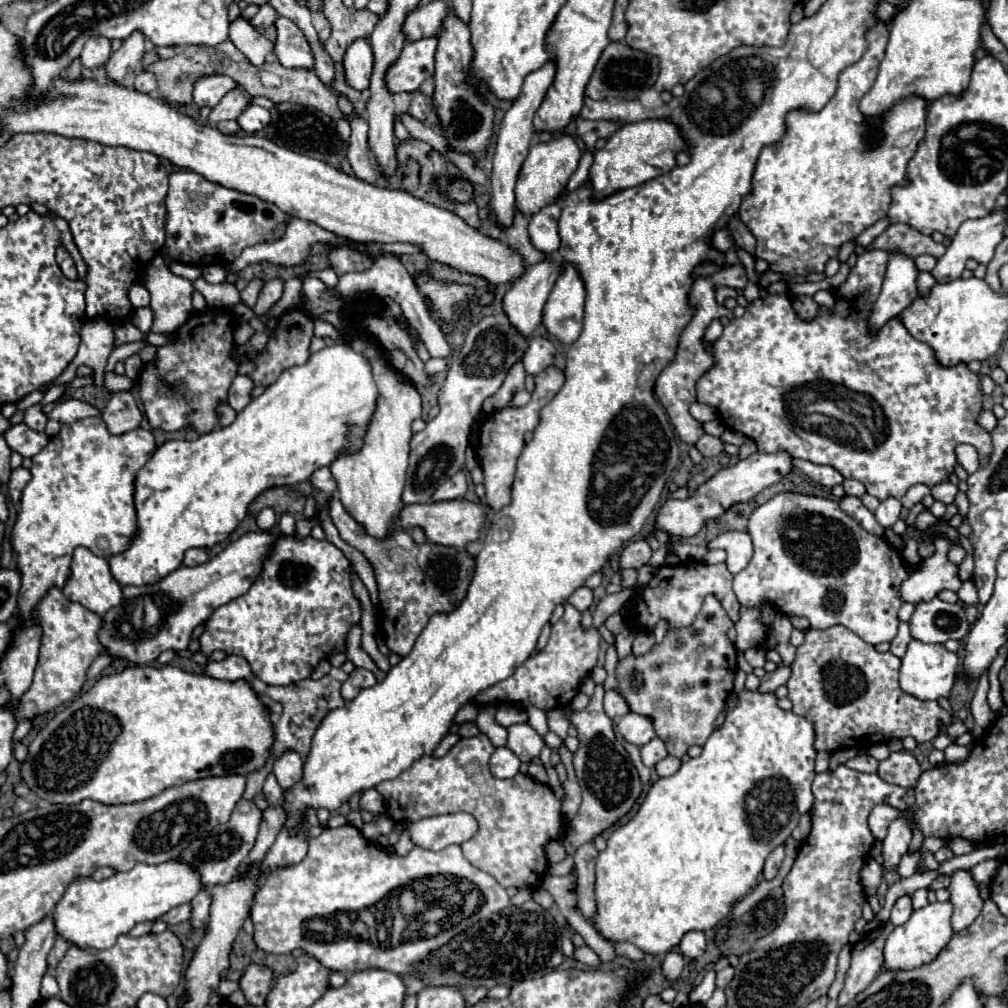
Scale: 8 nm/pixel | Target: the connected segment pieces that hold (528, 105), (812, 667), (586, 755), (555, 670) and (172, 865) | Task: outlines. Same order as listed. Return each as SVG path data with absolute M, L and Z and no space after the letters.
M546 62L542 68L538 68L536 72L528 74L522 86L520 96L514 100L512 108L504 114L504 120L500 124L500 132L498 132L498 140L496 140L496 154L492 158L492 174L490 174L490 184L492 184L492 198L490 198L490 208L492 214L496 218L496 222L502 228L510 228L514 222L514 214L518 212L516 208L516 196L514 196L514 186L520 174L520 168L528 156L530 144L532 144L532 136L534 136L534 126L532 126L532 118L536 114L536 110L542 104L542 98L548 90L548 86L554 80L554 72L556 66L554 62Z
M846 626L806 630L804 644L796 648L788 686L792 712L814 724L816 750L870 748L892 738L912 736L918 744L940 734L938 722L950 724L952 716L934 700L920 700L898 686L900 658L878 652Z
M596 684L594 696L590 704L578 712L572 714L570 720L578 728L578 740L580 746L574 754L574 770L582 786L582 804L572 822L568 822L566 836L564 836L564 848L568 855L562 862L549 866L546 875L566 875L570 871L571 863L578 846L584 842L592 842L598 834L602 834L606 828L614 826L620 818L624 818L632 806L636 804L638 796L642 794L642 784L638 778L638 772L628 758L628 752L624 746L616 740L612 730L612 720L606 716L602 708L602 696L604 696L602 684Z
M566 602L564 608L566 608L566 612L552 626L552 634L550 634L548 644L544 646L544 650L534 652L522 666L516 668L516 672L510 678L498 682L496 686L490 686L484 692L480 692L472 700L474 704L480 704L480 706L482 704L498 704L498 700L500 700L500 702L520 704L524 708L536 706L544 712L550 712L554 708L570 706L570 702L578 694L578 688L580 688L582 680L596 666L602 636L600 636L598 628L594 628L594 626L582 628L582 622L580 622L582 614L572 604Z
M176 860L156 864L156 866L136 864L132 870L116 872L114 876L110 876L106 880L100 880L100 882L96 882L92 878L86 878L86 876L78 876L66 886L64 896L60 898L60 902L54 908L52 920L54 920L56 934L62 936L66 942L70 942L78 948L98 948L98 950L102 950L102 948L110 948L120 934L128 934L138 922L146 922L146 920L154 922L156 918L160 918L168 910L180 906L184 902L190 902L202 888L204 886L200 884L198 872L192 870L188 864L180 864Z

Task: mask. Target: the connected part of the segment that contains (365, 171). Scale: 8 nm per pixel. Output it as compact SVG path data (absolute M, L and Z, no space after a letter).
M334 92L334 94L338 98L338 108L348 118L350 128L352 128L350 146L348 146L348 160L352 164L352 170L354 170L356 178L374 184L378 180L378 172L376 172L376 166L370 160L370 152L368 152L368 142L366 142L368 122L356 114L352 102L344 94L340 94L340 92Z

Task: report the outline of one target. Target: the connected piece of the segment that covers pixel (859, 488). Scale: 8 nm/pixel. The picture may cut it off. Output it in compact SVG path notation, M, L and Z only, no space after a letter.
M850 478L850 480L844 480L842 486L844 486L844 492L846 492L848 496L858 496L858 498L860 498L860 496L866 492L866 490L864 490L864 484L860 484L858 480L852 480L852 478Z

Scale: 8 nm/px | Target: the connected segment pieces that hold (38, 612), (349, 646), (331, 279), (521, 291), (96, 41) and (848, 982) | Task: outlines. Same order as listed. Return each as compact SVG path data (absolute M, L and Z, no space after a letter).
M50 588L46 592L46 596L34 606L34 618L36 624L42 628L40 656L32 686L18 698L18 704L14 706L18 722L34 720L36 716L52 712L58 706L70 702L82 690L86 682L86 672L94 658L104 652L104 646L100 646L98 640L100 626L104 626L104 618L64 598L60 588Z
M354 624L350 630L348 630L348 636L346 636L346 656L348 660L358 666L358 668L366 668L366 670L372 670L376 674L377 682L382 682L386 678L386 674L382 670L378 670L378 666L372 662L372 658L362 650L360 646L360 636L362 636L362 628L360 624Z
M326 268L317 272L308 272L301 276L302 279L307 277L317 277L328 287L335 287L339 280L337 274L333 271L332 268Z
M550 256L526 268L524 276L504 296L504 312L522 336L530 336L542 324L542 308L546 298L560 276L564 264L554 262Z
M92 36L80 54L80 62L88 70L104 66L108 58L110 58L110 40L102 36Z
M886 922L886 924L870 930L864 936L862 946L852 950L852 960L850 960L850 968L848 968L848 974L844 980L844 988L838 996L838 1006L846 1006L864 988L868 988L870 982L882 972L882 966L884 966L882 948L892 930L894 930L892 922Z

